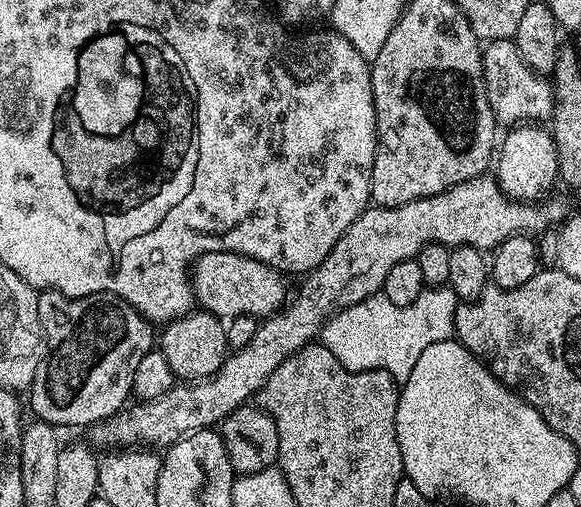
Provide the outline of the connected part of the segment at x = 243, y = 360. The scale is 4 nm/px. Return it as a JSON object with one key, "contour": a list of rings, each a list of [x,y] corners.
{"contour":[[[485,174],[464,181],[444,193],[408,201],[408,205],[367,207],[364,214],[348,225],[325,261],[303,278],[306,280],[302,288],[295,295],[293,292],[286,306],[278,314],[261,320],[256,337],[252,337],[252,341],[240,350],[227,354],[224,365],[220,365],[217,373],[197,381],[179,382],[168,389],[164,397],[135,402],[135,407],[123,407],[111,419],[102,420],[99,441],[106,449],[130,449],[135,445],[165,449],[193,431],[217,428],[228,413],[249,404],[264,381],[272,375],[272,369],[311,342],[330,316],[379,294],[392,265],[417,259],[420,249],[429,243],[442,243],[451,249],[472,245],[489,252],[508,241],[508,237],[534,231],[545,232],[550,227],[549,223],[557,224],[563,218],[562,207],[558,203],[538,206],[542,205],[508,198],[498,186],[497,178]]]}

